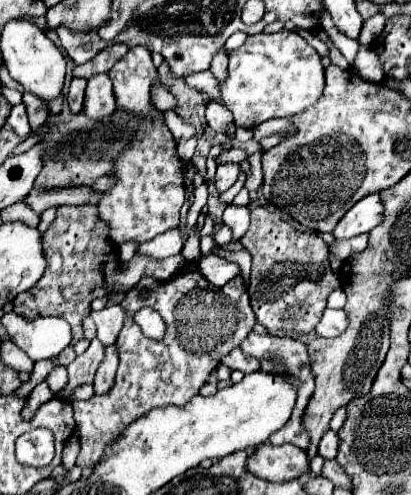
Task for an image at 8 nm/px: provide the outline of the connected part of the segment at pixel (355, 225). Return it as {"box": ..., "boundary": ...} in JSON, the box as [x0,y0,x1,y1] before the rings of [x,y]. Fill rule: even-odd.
{"box":[333,193,383,239],"boundary":[[[371,193],[359,199],[337,223],[333,235],[337,239],[347,239],[353,235],[369,233],[373,227],[383,223],[383,203],[379,193]]]}

